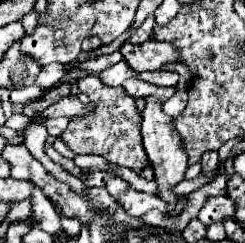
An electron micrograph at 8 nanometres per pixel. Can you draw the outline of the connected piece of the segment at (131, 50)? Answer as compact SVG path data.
M125 41L119 51L121 51L123 59L127 61L127 65L137 73L157 71L157 69L161 69L163 63L177 59L177 51L173 49L173 45L163 43L163 41L147 41L141 45L133 45L133 43Z

